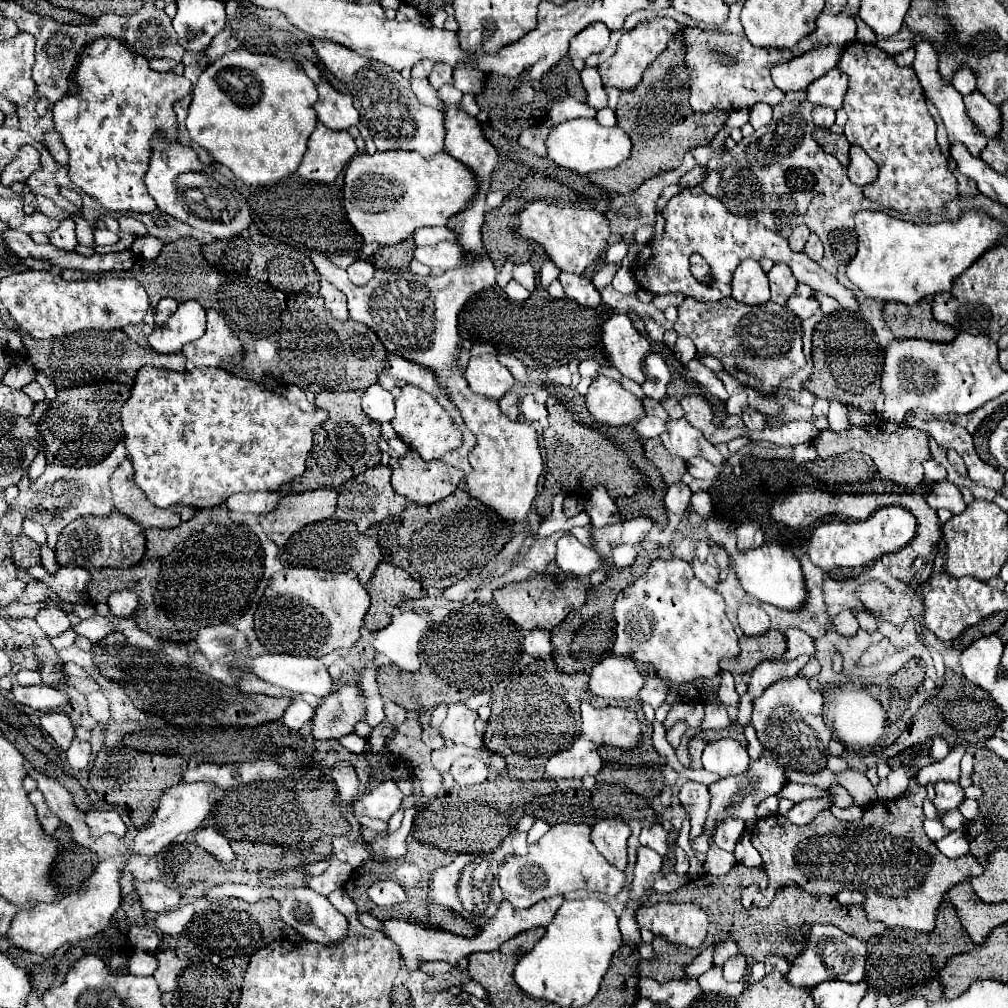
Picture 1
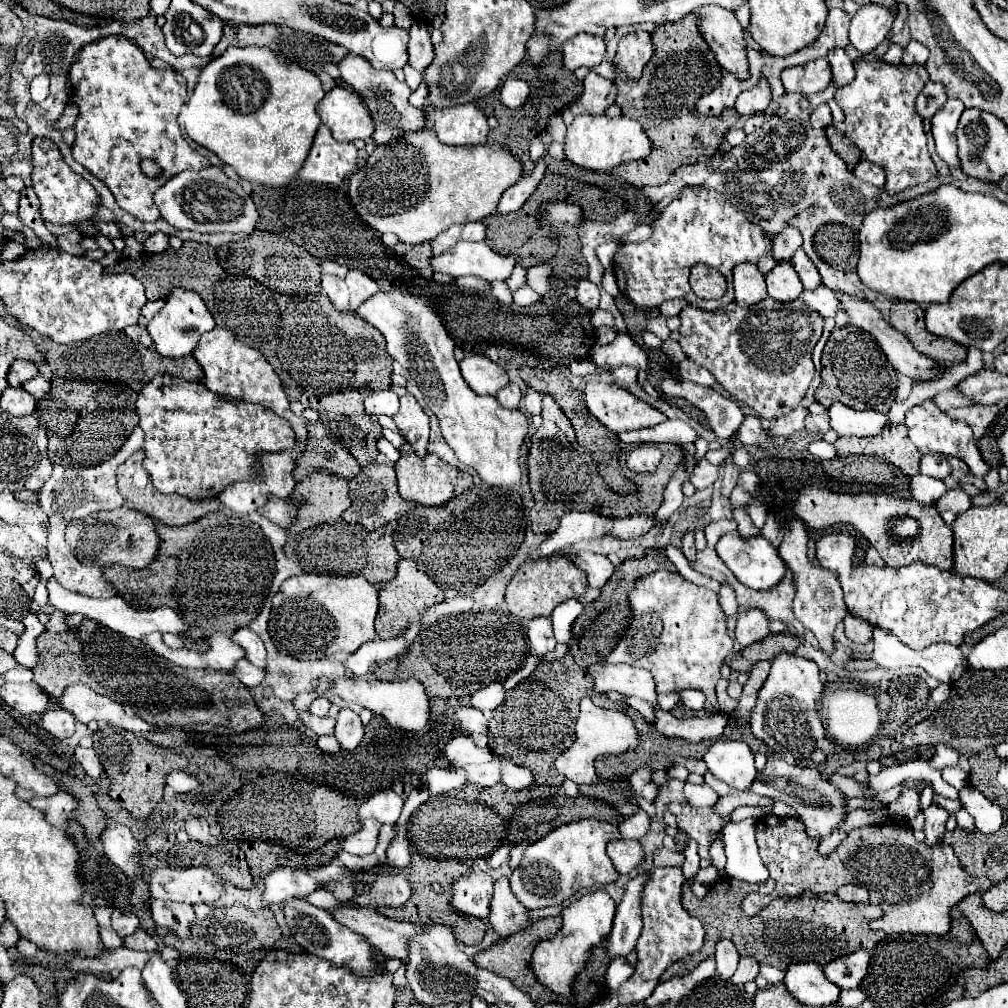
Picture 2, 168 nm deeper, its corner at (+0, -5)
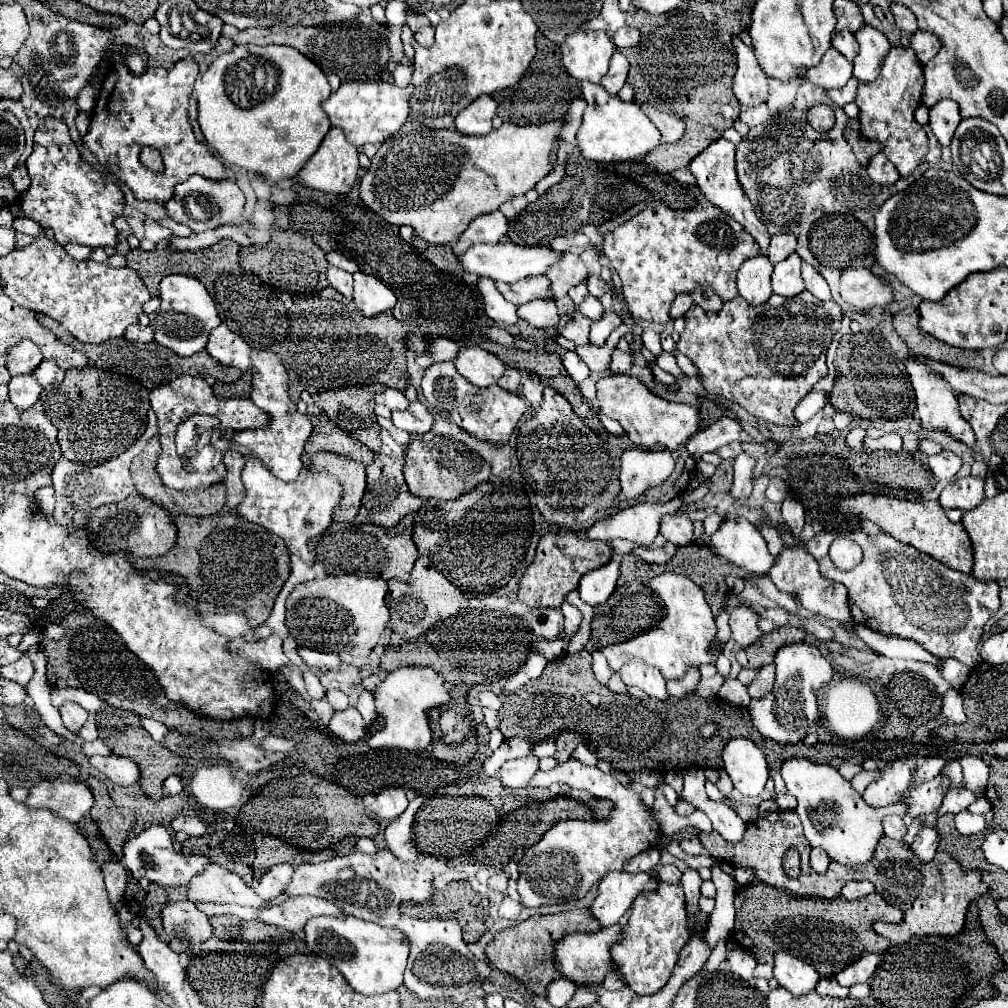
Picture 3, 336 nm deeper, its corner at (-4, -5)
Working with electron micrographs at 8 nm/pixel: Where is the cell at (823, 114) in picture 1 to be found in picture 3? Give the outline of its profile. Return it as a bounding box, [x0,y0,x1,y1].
[807,104,835,132]

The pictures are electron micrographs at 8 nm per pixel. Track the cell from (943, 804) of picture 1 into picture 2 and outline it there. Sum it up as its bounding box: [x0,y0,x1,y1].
[923,804,949,846]

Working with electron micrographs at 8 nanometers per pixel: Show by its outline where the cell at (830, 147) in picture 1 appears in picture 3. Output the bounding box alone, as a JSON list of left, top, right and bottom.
[845,128,883,166]

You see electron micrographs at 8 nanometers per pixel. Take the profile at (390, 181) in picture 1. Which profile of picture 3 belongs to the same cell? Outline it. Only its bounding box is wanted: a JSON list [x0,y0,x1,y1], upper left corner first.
[365,118,561,245]

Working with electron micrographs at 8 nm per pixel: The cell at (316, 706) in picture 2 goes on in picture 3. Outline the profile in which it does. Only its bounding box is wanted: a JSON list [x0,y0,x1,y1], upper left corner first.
[327,690,347,710]

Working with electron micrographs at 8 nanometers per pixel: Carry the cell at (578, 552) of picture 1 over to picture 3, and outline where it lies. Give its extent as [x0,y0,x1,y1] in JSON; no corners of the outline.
[579,556,619,606]

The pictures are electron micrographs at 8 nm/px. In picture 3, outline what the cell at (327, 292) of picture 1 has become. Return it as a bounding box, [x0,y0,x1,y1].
[327,266,353,298]

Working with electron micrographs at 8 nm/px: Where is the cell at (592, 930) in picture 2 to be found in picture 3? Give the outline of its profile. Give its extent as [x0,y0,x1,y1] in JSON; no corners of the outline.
[591,872,659,924]

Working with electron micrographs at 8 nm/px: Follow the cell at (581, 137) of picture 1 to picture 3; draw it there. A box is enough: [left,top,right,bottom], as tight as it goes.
[577,82,659,162]

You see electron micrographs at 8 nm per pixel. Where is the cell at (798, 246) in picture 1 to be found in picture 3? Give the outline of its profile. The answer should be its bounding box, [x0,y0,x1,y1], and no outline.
[765,234,797,264]

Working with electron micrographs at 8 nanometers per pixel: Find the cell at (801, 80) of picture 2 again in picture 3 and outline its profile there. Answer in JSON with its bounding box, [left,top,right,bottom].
[805,48,853,90]

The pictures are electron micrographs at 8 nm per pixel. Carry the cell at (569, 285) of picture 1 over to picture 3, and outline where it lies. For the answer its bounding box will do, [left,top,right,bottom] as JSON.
[587,276,613,298]

